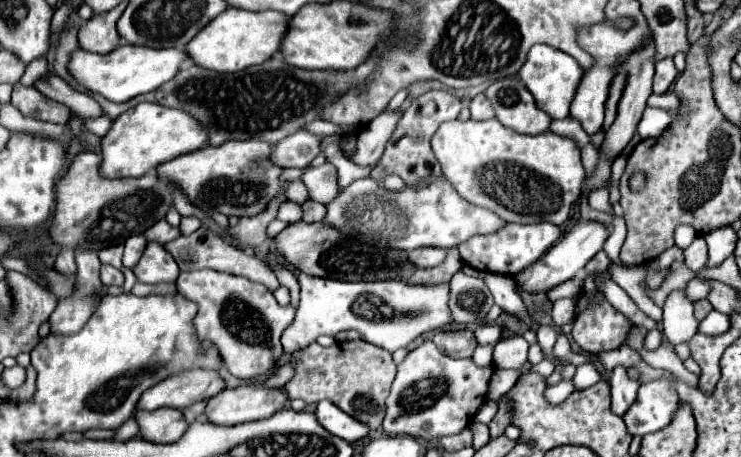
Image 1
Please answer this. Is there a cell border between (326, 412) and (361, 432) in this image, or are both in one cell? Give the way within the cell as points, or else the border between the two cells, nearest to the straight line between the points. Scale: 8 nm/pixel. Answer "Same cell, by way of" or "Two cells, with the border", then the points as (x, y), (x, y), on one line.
Same cell, by way of (335, 415), (341, 432)

